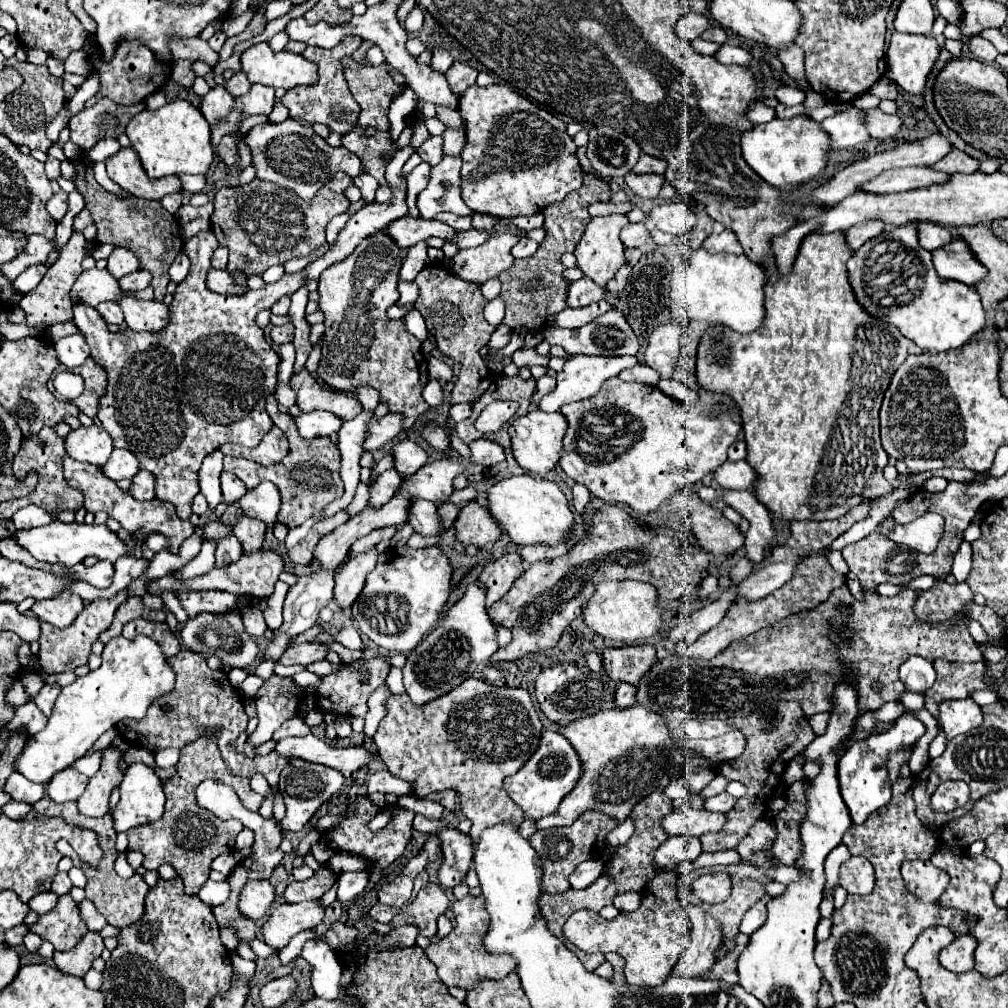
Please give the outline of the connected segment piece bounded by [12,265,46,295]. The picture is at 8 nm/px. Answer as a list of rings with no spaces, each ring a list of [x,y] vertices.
[[[32,265],[12,281],[12,289],[20,295],[26,295],[38,285],[38,271],[46,271],[44,265]]]

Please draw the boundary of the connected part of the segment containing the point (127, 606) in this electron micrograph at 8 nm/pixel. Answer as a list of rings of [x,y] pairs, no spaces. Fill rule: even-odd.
[[[128,597],[128,599],[116,609],[114,621],[112,621],[110,629],[100,635],[100,641],[102,641],[102,643],[108,643],[112,637],[120,635],[120,633],[122,633],[122,627],[124,627],[128,621],[132,621],[132,619],[148,619],[148,621],[154,621],[154,623],[162,623],[162,621],[166,619],[166,613],[164,613],[164,611],[150,611],[150,609],[142,603],[142,597]]]

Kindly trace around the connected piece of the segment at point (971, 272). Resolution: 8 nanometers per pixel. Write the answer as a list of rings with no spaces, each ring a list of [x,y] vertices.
[[[954,239],[932,251],[932,261],[942,279],[954,279],[966,285],[978,283],[986,275],[986,267],[982,267],[966,243],[962,239]]]

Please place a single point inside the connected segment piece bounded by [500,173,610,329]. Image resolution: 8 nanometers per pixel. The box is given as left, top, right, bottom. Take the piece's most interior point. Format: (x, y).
(565, 221)

